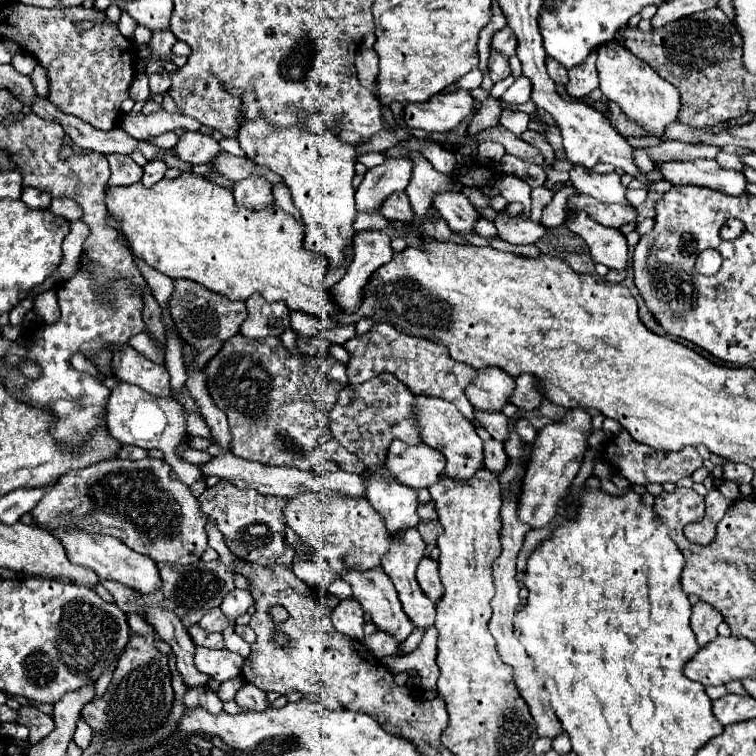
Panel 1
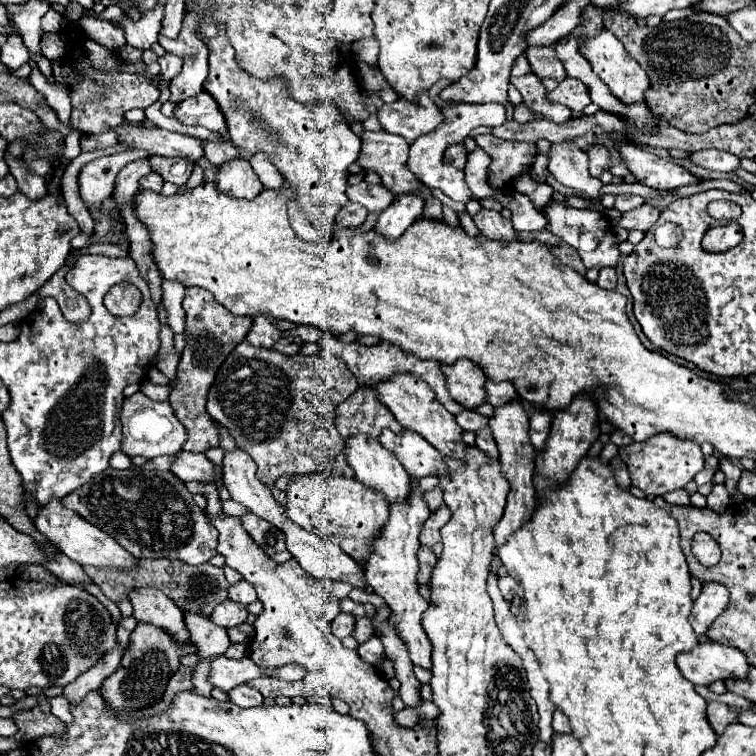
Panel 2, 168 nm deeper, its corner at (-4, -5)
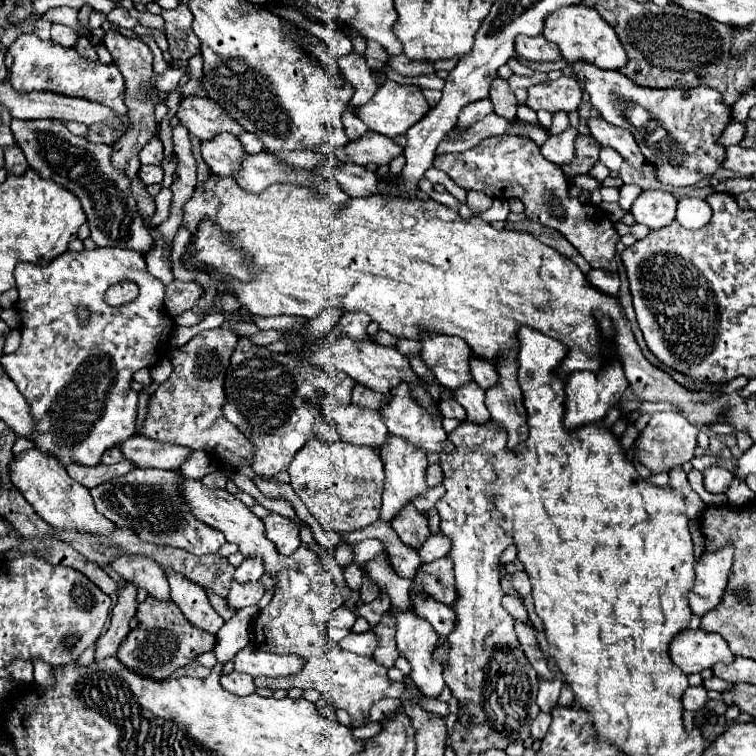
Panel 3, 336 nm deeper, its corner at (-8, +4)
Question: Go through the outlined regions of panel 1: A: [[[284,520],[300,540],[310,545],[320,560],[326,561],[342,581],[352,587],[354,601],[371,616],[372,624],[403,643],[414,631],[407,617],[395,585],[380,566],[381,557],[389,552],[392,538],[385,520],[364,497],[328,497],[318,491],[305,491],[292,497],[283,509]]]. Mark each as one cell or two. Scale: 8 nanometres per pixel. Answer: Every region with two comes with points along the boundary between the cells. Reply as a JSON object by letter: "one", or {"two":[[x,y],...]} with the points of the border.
{"A":{"two":[[379,566],[363,571],[346,570],[339,576]]}}

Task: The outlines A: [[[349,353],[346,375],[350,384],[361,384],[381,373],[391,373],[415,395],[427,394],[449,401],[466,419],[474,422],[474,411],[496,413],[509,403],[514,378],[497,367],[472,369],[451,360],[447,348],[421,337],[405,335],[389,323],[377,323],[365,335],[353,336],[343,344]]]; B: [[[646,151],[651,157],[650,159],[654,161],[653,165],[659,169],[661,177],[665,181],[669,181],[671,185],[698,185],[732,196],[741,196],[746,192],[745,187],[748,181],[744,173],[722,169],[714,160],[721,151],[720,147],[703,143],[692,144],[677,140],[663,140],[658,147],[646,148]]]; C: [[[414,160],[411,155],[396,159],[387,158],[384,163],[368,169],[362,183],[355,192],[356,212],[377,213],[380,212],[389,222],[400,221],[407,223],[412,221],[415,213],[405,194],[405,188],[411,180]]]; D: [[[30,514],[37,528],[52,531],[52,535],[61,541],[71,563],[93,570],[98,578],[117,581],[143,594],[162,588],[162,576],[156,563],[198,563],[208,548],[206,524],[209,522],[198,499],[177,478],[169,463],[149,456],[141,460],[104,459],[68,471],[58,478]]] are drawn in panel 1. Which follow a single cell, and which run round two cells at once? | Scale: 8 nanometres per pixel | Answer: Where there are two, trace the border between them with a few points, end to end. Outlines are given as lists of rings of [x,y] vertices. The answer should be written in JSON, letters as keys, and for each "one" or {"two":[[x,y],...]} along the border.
{"A":{"two":[[477,370],[463,391],[468,402],[476,409]]},"B":{"two":[[713,159],[673,159],[656,160],[654,162]]},"C":{"two":[[404,190],[392,192],[379,206],[380,211]]},"D":{"two":[[52,531],[66,529],[109,534],[156,562]]}}

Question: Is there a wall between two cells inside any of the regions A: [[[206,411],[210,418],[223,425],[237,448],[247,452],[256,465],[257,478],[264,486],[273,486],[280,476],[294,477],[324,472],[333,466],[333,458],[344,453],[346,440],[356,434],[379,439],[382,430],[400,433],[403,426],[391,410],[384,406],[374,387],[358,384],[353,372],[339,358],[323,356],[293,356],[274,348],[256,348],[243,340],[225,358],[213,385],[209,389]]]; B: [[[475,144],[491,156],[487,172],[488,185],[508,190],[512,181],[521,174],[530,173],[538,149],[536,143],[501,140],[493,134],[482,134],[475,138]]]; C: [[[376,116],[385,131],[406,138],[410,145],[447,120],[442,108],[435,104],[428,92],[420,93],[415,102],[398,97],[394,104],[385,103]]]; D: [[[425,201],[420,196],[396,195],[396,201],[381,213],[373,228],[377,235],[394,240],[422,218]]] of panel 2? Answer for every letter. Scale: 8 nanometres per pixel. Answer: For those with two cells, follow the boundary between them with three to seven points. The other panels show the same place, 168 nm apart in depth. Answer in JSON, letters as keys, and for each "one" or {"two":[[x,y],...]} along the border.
{"A":{"two":[[360,385],[343,399],[333,411],[335,428],[345,441]]},"B":"one","C":"one","D":"one"}

